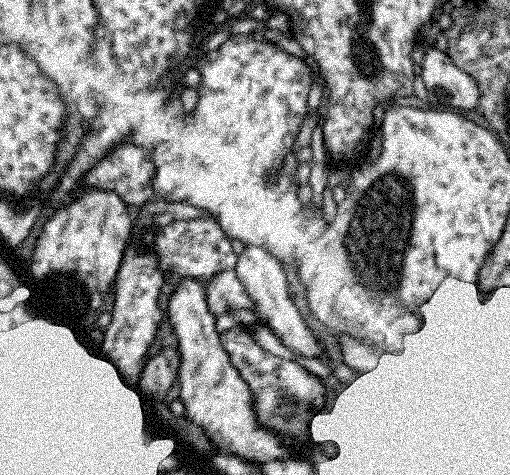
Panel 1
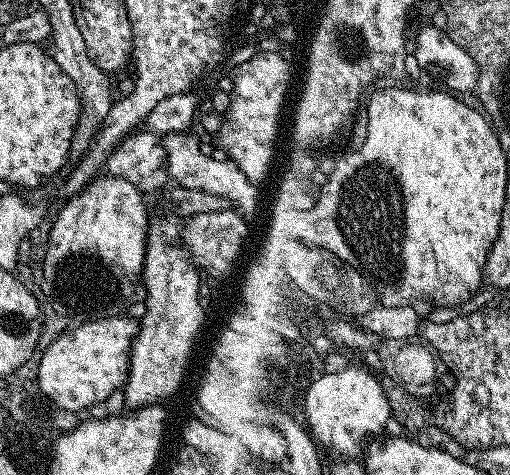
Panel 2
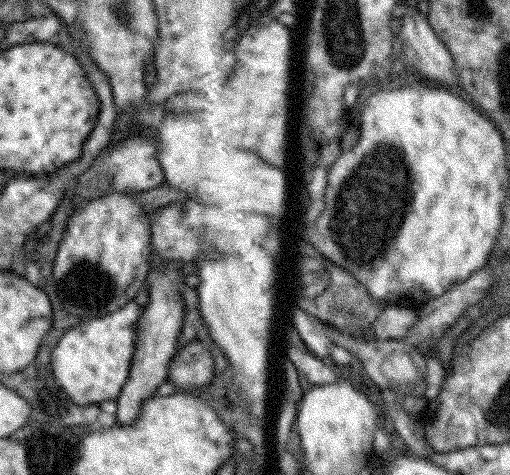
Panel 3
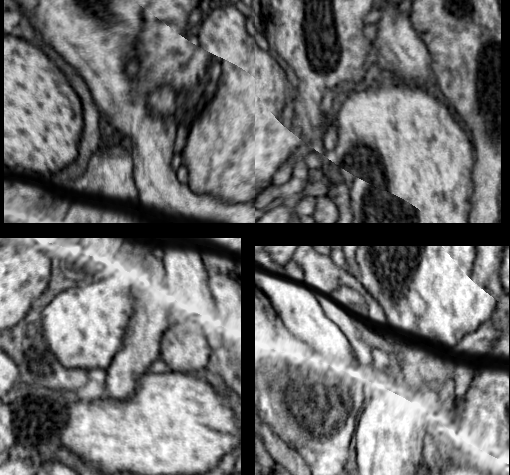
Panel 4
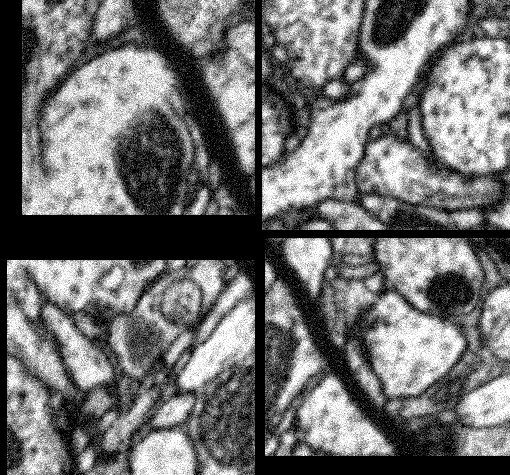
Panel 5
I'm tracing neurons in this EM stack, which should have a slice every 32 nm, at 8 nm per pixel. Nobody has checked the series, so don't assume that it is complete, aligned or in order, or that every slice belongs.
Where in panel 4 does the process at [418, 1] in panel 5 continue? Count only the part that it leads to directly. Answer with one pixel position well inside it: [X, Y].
[83, 12]

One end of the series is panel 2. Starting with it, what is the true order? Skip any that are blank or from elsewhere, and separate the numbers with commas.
2, 1, 3, 4, 5

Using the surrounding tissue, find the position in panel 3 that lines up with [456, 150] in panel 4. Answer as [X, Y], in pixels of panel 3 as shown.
[487, 142]

